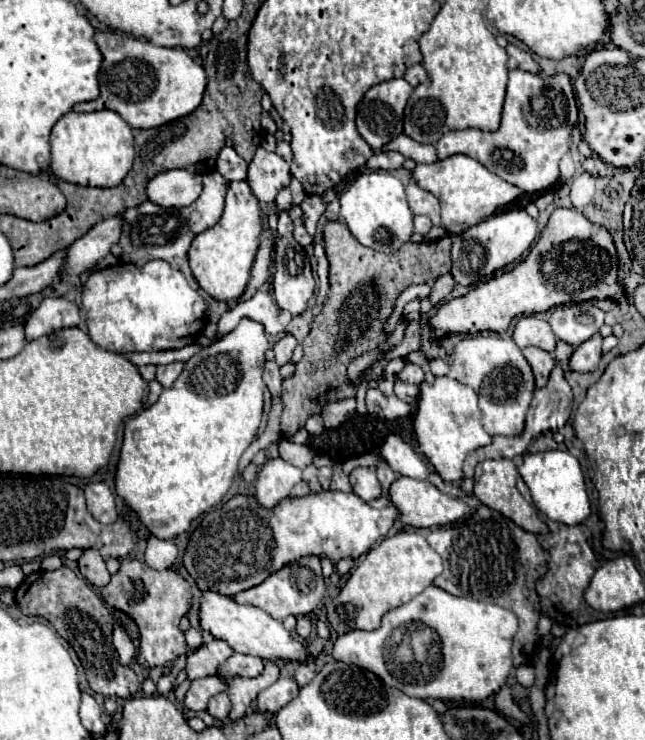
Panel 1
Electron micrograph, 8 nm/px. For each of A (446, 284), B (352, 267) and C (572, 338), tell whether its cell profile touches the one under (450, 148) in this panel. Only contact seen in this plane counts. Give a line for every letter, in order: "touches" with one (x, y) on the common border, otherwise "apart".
A: apart
B: apart
C: apart

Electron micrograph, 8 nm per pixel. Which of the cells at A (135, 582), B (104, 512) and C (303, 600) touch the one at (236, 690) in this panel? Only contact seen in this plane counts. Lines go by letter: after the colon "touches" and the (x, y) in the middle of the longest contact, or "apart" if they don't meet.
A: apart
B: apart
C: apart

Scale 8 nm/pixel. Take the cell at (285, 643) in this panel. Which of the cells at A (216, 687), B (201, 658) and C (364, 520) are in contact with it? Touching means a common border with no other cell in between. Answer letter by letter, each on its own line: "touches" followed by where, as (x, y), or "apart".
A: apart
B: touches (225, 641)
C: touches (216, 592)

